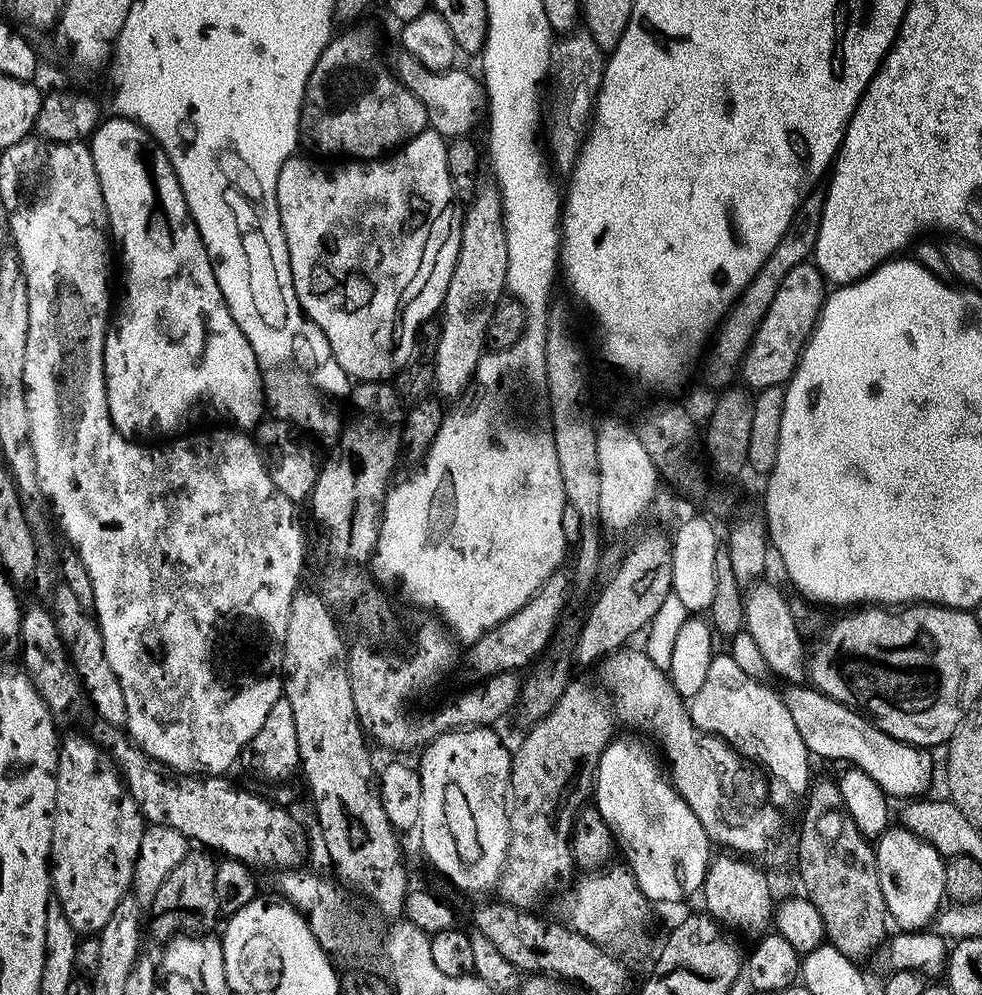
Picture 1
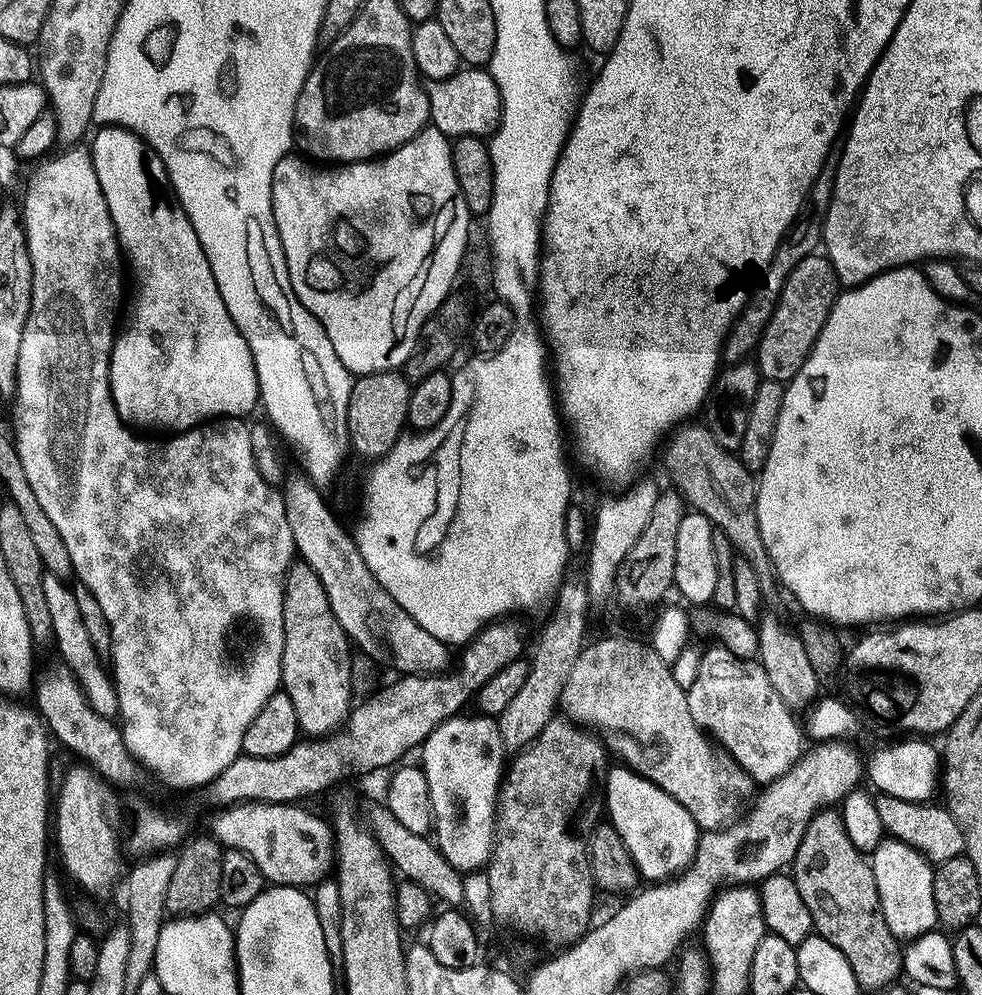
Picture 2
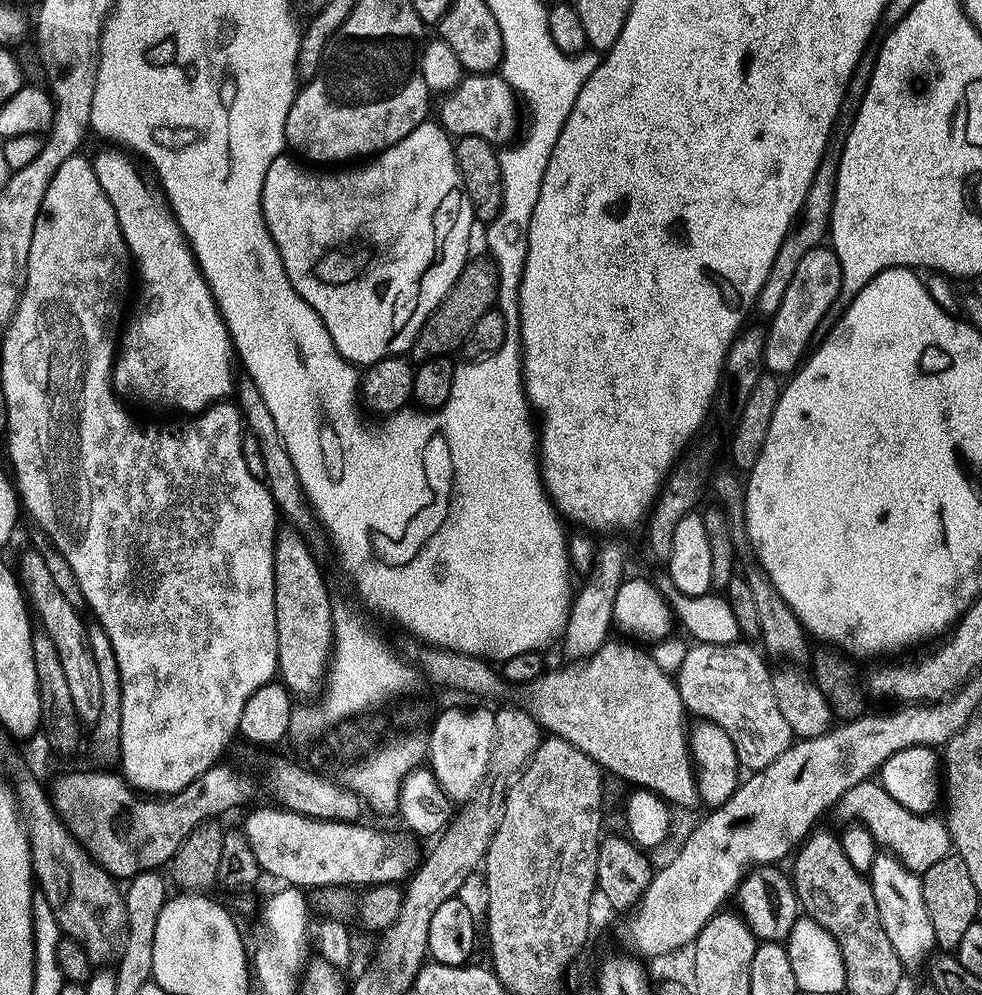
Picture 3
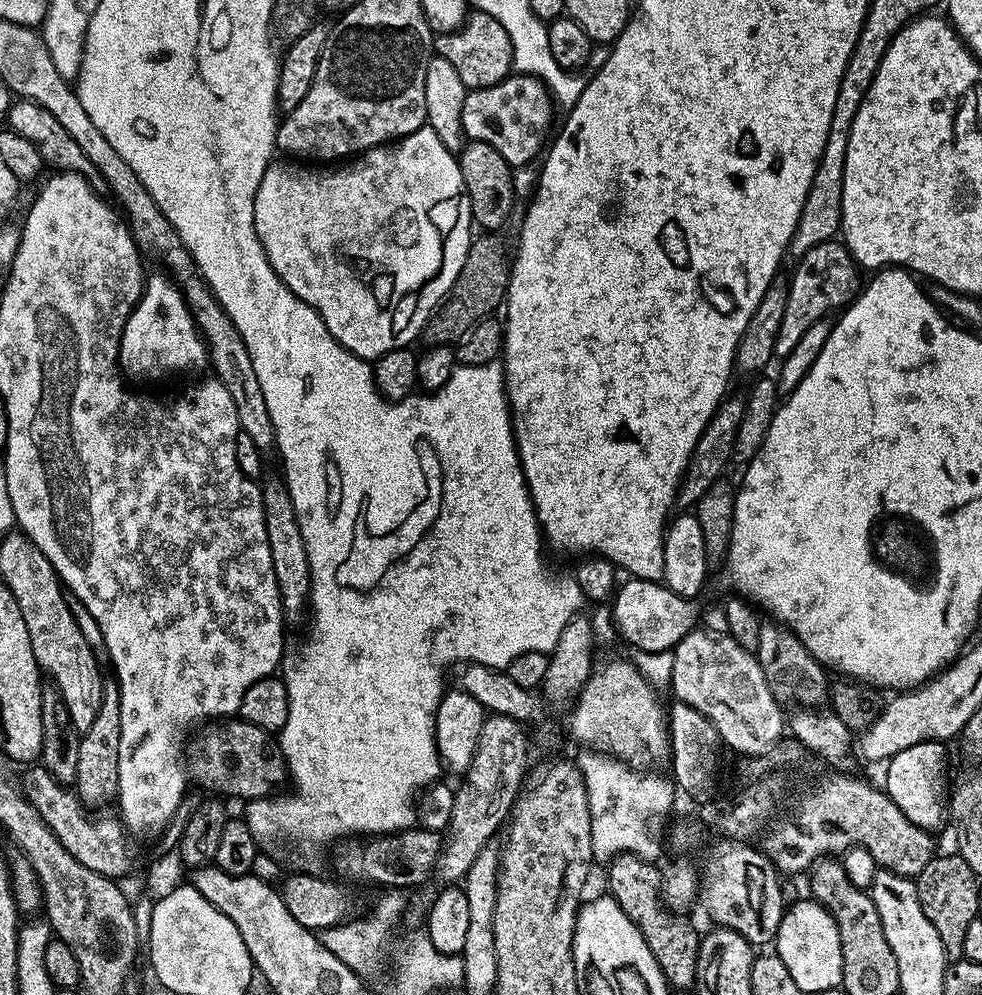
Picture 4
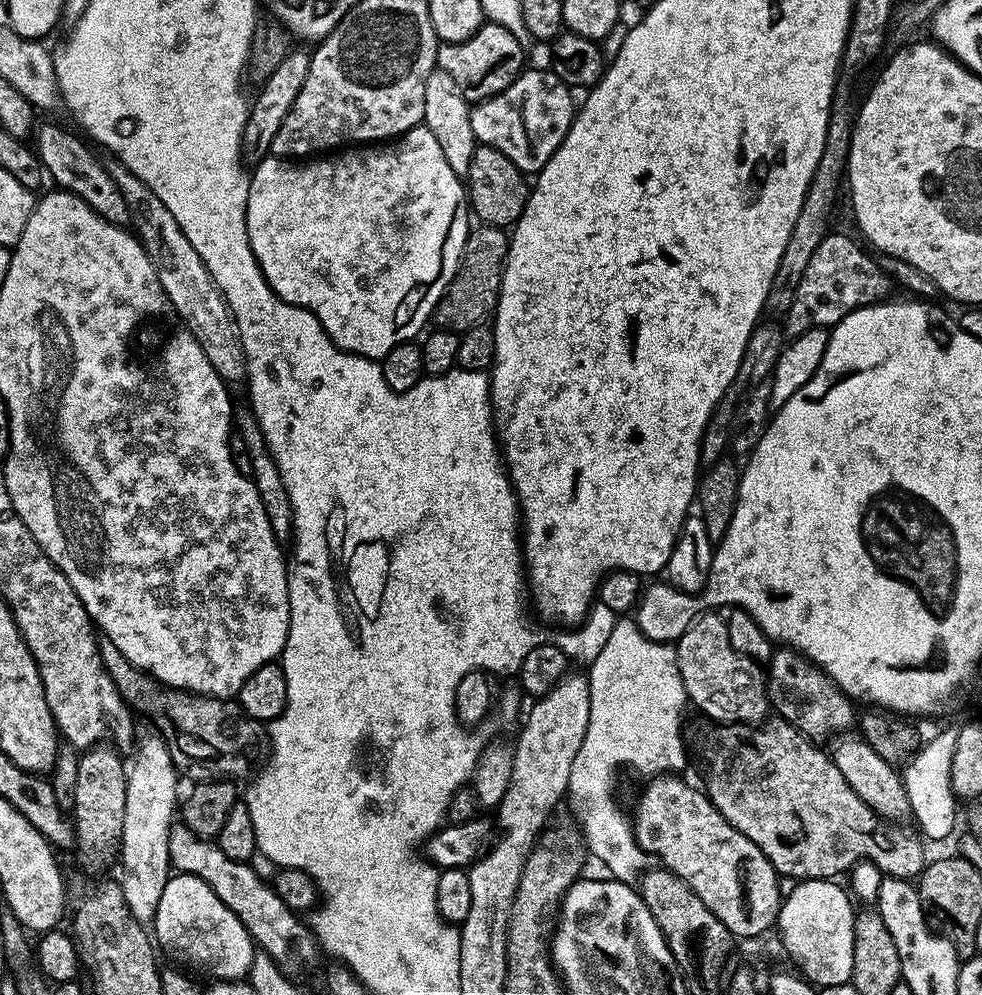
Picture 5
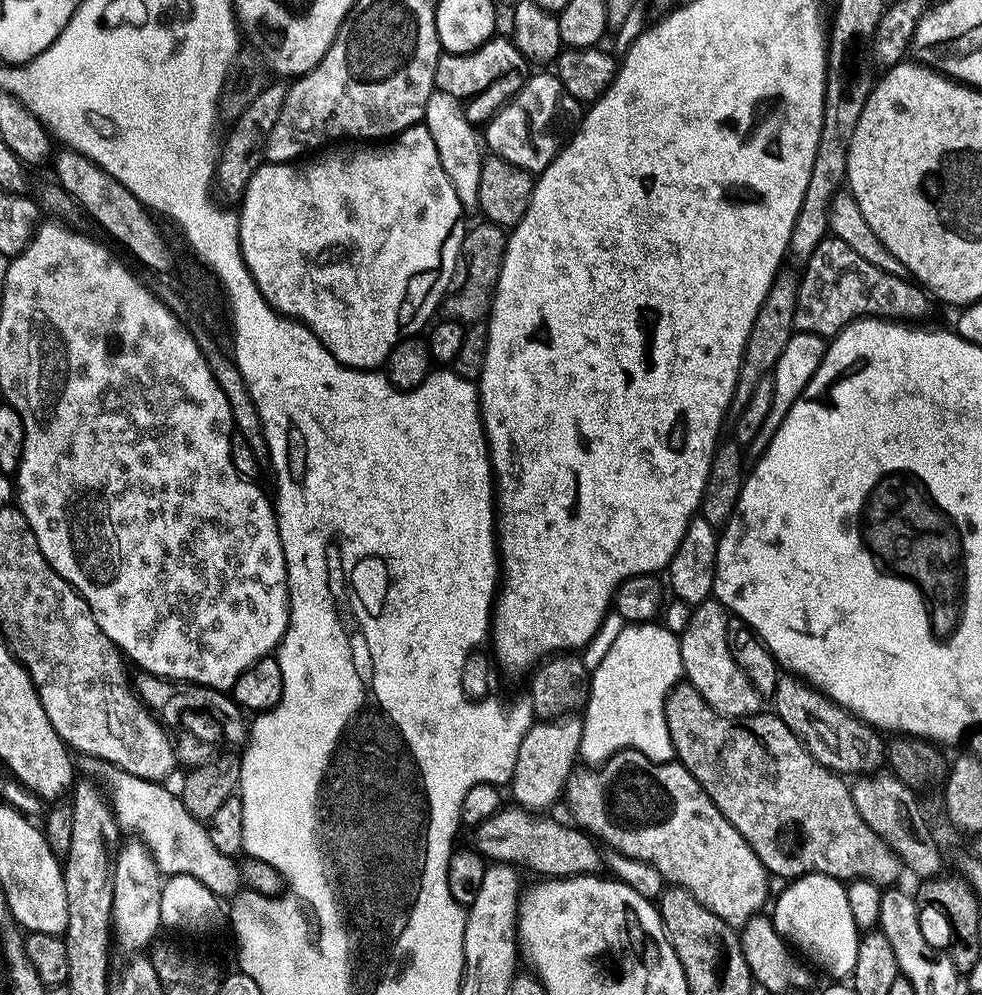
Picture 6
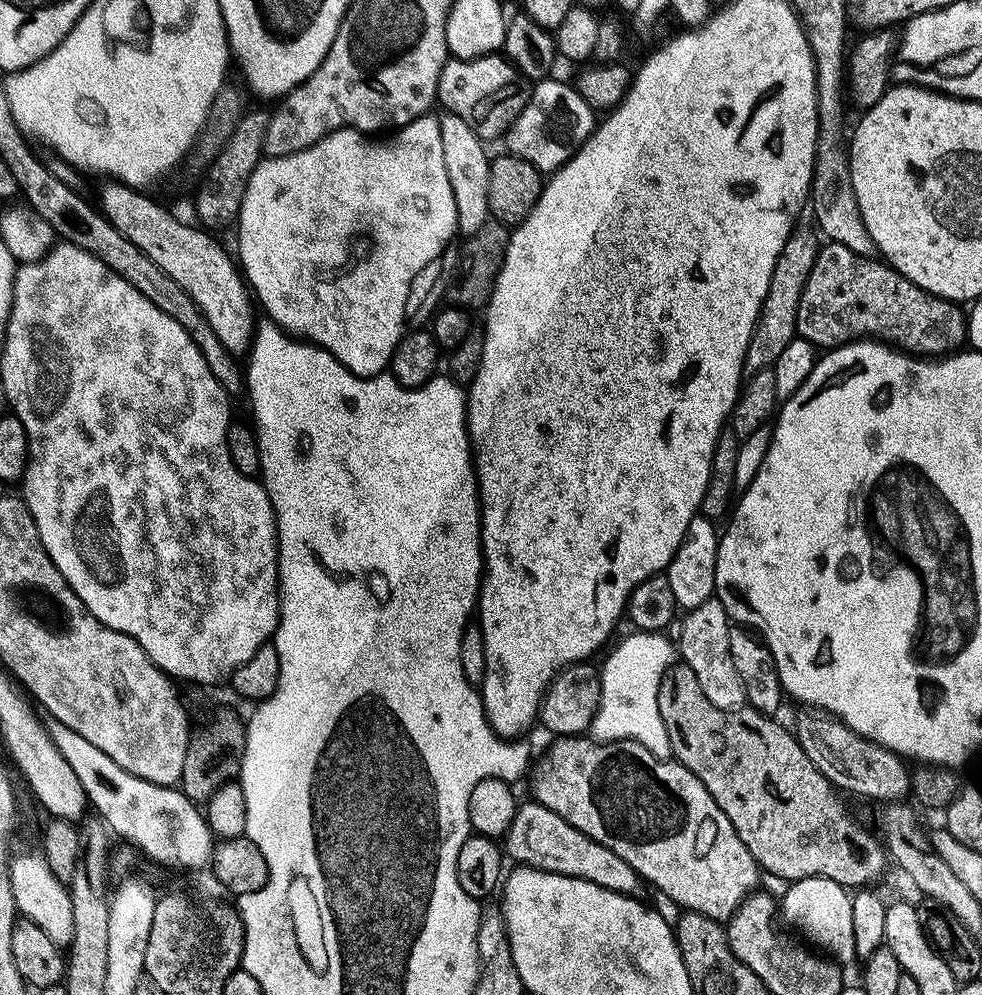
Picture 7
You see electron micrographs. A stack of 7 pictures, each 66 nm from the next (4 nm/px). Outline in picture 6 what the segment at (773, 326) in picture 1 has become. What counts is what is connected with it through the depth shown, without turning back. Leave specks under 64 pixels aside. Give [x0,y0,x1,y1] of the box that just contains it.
[794,235,930,338]

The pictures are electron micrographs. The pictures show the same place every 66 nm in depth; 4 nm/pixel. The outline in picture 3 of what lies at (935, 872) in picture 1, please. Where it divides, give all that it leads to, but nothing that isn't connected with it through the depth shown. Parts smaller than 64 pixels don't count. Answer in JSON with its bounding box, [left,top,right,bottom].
[870,854,936,970]

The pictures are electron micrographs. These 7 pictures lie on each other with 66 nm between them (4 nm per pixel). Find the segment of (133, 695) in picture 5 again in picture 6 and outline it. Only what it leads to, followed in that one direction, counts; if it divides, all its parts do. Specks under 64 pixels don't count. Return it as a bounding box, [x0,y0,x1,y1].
[134,670,250,745]

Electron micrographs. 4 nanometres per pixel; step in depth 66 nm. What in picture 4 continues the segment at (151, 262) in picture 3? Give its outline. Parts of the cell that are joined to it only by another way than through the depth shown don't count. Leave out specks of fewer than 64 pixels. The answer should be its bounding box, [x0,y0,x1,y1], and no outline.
[119,276,206,377]

